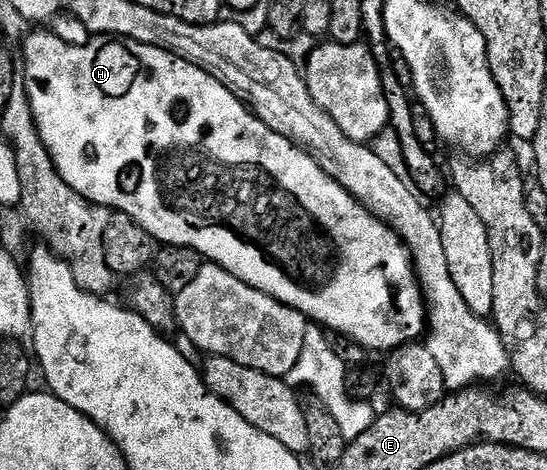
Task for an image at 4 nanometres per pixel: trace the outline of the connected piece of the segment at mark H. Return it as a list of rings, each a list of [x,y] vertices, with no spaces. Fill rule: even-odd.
[[[46,27],[35,29],[38,30],[35,33],[34,30],[27,32],[24,38],[26,90],[40,139],[52,155],[54,169],[62,176],[64,183],[68,183],[68,187],[105,209],[126,213],[162,245],[179,245],[196,250],[207,262],[227,269],[236,275],[236,279],[248,283],[248,287],[256,287],[256,291],[272,295],[280,303],[303,313],[315,326],[331,333],[340,333],[369,351],[393,351],[402,345],[417,342],[427,332],[428,310],[422,287],[418,284],[418,275],[414,272],[414,260],[410,258],[406,244],[380,219],[373,217],[353,195],[344,191],[336,179],[329,177],[305,149],[298,148],[284,135],[272,131],[239,101],[236,94],[212,79],[212,75],[155,45],[98,35],[93,38],[94,49],[81,49],[49,33]]]

